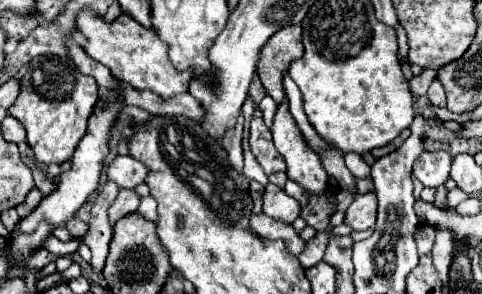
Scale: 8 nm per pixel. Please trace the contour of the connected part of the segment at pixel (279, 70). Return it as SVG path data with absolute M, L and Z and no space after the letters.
M287 26L279 30L275 36L267 40L263 50L259 52L257 74L261 78L263 88L277 104L285 96L285 90L281 86L283 72L289 68L289 62L301 56L303 56L301 26Z

